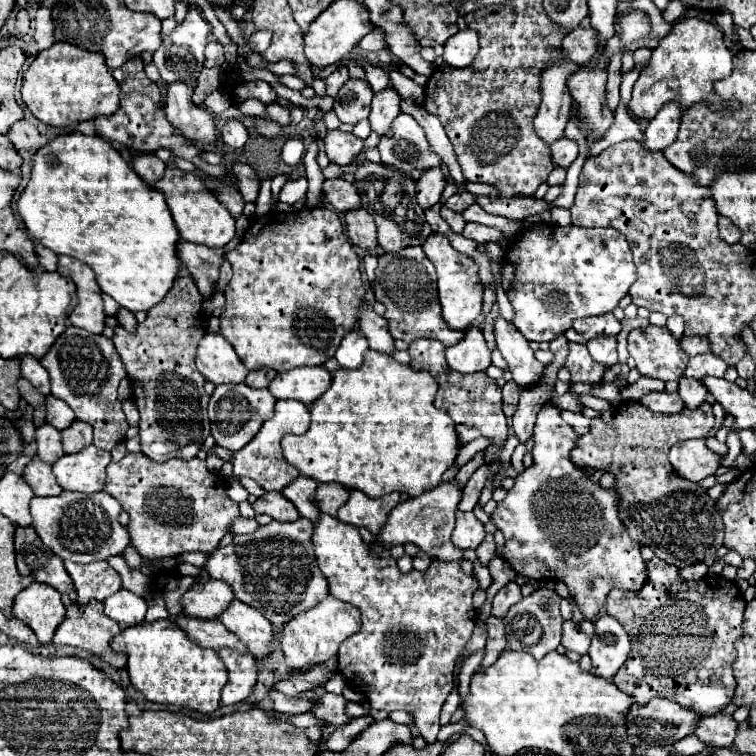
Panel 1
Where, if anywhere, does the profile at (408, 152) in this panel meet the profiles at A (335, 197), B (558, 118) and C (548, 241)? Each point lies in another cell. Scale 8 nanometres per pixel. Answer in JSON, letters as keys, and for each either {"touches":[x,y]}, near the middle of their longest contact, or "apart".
{"A":"apart","B":"apart","C":"apart"}

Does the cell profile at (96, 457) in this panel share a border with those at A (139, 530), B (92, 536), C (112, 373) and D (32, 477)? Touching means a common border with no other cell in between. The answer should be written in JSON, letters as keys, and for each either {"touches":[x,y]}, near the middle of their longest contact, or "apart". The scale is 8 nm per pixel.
{"A":{"touches":[106,475]},"B":{"touches":[83,493]},"C":{"touches":[100,448]},"D":{"touches":[56,479]}}

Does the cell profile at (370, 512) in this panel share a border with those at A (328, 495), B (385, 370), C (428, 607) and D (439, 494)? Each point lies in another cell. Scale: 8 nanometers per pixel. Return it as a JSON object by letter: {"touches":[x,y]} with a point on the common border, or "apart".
{"A":{"touches":[344,503]},"B":{"touches":[374,497]},"C":{"touches":[347,523]},"D":{"touches":[387,519]}}

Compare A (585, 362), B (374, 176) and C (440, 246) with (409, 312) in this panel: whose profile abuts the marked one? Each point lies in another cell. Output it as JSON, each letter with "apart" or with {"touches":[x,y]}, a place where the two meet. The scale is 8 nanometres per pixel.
{"A":"apart","B":{"touches":[402,247]},"C":{"touches":[437,291]}}

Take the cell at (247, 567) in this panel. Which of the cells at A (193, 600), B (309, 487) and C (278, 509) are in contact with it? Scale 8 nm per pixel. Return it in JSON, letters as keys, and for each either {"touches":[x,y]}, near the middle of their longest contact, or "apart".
{"A":{"touches":[227,585]},"B":{"touches":[307,519]},"C":{"touches":[286,521]}}

